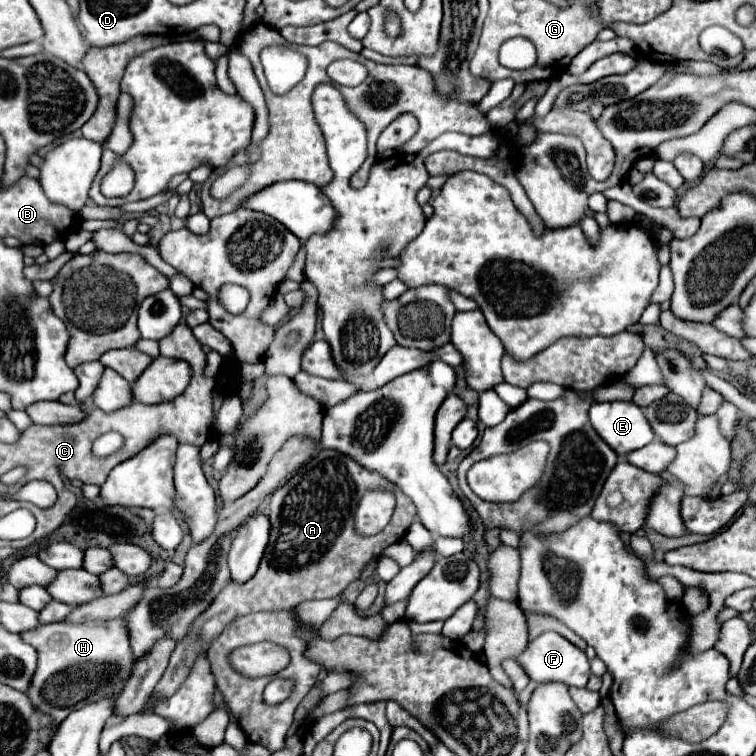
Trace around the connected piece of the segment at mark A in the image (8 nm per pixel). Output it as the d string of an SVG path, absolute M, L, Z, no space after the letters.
M321 449L305 465L301 465L299 471L271 495L271 539L259 565L259 573L255 573L247 583L229 583L207 607L207 611L193 621L187 637L177 643L171 653L171 661L159 679L159 689L151 693L151 705L155 705L155 697L171 697L171 693L179 689L179 685L187 679L187 673L191 673L191 665L195 663L199 651L205 645L211 645L221 631L235 621L235 617L257 611L293 609L307 599L337 597L359 577L359 571L373 557L379 557L391 543L401 541L415 519L415 505L403 493L395 493L397 507L385 531L373 537L359 537L353 531L353 511L361 495L369 487L381 487L385 483L387 481L383 481L379 473L369 473L369 469L363 469L363 465L351 461L351 457L335 449Z

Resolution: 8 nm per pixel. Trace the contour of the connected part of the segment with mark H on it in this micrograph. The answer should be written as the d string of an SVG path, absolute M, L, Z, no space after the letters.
M111 619L97 625L41 625L39 629L23 633L21 639L31 643L39 655L31 689L27 689L25 695L35 705L35 709L51 717L53 725L59 725L71 711L81 709L89 701L121 693L135 661L123 619Z

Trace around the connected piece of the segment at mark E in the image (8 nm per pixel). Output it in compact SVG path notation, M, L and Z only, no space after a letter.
M631 401L593 403L589 409L589 419L597 435L619 457L641 449L655 439L643 409Z

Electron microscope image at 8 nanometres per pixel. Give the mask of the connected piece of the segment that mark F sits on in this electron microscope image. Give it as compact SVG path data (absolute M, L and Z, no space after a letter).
M545 631L539 637L531 639L527 643L527 647L523 649L523 653L519 653L517 663L523 667L523 671L527 673L527 677L531 681L561 681L565 685L573 685L573 687L585 687L587 679L591 675L589 671L589 659L587 655L575 647L573 643L569 643L565 637L561 637L555 631Z

